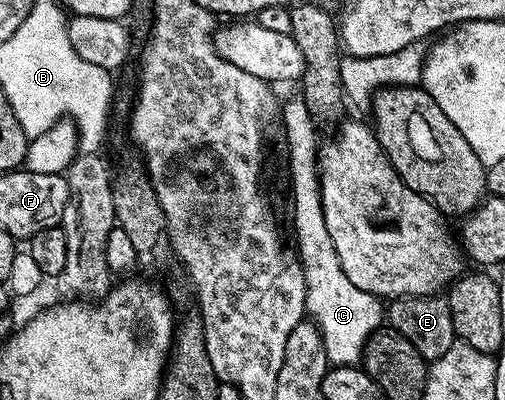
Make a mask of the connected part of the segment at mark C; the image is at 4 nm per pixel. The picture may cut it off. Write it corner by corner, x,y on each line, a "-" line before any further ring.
296,93
293,94
286,96
282,106
280,103
279,114
281,110
281,118
285,121
285,142
289,145
289,182
293,185
293,234
297,237
296,253
301,259
301,266
305,269
305,308
308,317
317,323
323,336
323,344
327,348
330,363
333,366
355,366
362,361
365,341
382,325
383,302
376,294
368,294
363,288
355,288
355,284
347,280
347,272
343,272
339,256
335,256
335,244
331,244
331,235
327,233
327,220
323,220
321,176
317,173
318,127
313,117
309,115
305,99

